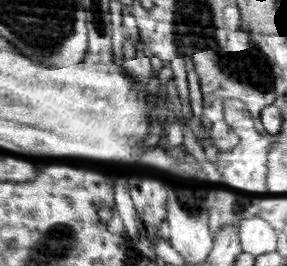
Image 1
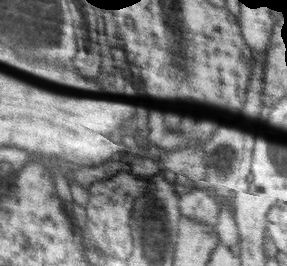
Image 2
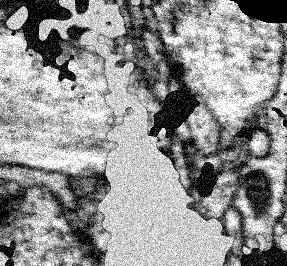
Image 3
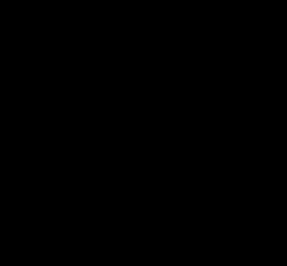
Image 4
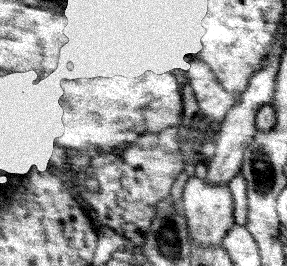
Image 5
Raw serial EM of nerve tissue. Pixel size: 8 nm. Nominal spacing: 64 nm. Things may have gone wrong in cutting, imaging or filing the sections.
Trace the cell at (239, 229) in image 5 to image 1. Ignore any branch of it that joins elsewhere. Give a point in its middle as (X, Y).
(259, 238)

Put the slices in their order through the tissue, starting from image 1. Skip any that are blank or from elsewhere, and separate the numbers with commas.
1, 2, 3, 5

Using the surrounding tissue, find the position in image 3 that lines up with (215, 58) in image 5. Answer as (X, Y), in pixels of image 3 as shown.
(213, 86)

